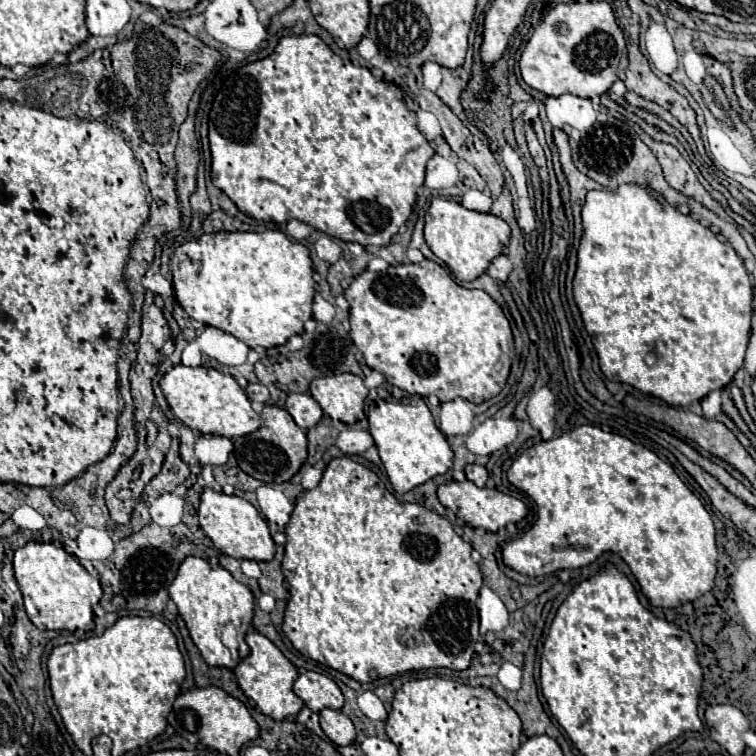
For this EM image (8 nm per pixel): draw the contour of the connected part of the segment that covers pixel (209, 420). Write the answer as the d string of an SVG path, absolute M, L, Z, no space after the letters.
M176 365L160 379L160 389L172 409L172 413L190 429L202 435L242 437L256 431L262 425L260 415L252 409L244 389L232 375L226 375L212 367L186 367Z

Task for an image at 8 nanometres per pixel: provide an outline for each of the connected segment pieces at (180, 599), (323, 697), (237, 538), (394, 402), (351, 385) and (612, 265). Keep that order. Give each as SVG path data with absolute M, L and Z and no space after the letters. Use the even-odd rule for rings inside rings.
M198 557L184 559L168 593L178 607L178 613L186 621L186 627L190 631L194 645L198 647L200 655L204 657L204 661L208 665L234 669L238 665L239 659L249 654L250 650L244 638L238 638L239 658L237 659L232 657L230 649L222 643L222 629L226 623L232 623L238 637L237 629L250 628L254 615L254 597L250 593L250 589L246 585L242 585L240 581L236 581L222 565L214 565L214 563L210 563L206 559L198 559Z
M306 671L296 679L294 693L314 713L320 713L322 709L342 709L344 705L344 697L338 685L330 677L314 671Z
M204 489L200 493L198 519L200 519L200 527L212 539L214 547L218 547L228 557L252 559L252 561L274 559L274 541L270 537L268 525L260 517L260 513L254 509L254 505L248 503L246 499L236 497L236 495L226 495L214 489Z
M420 397L408 399L390 399L370 405L368 411L370 435L376 441L386 475L396 493L408 493L410 489L426 483L436 475L444 475L452 467L452 447L442 431L436 427L434 417Z
M340 373L314 379L310 383L310 395L332 419L348 425L364 419L364 399L368 395L368 389L358 375Z
M624 183L616 191L588 191L582 207L582 229L584 233L578 247L578 269L574 275L574 301L582 313L584 327L592 337L592 345L600 357L600 369L606 375L606 379L616 383L628 383L640 389L642 393L654 395L670 405L680 405L680 407L688 407L690 403L706 397L710 391L726 387L732 381L734 373L744 363L744 353L750 339L750 319L752 319L752 299L754 299L750 275L746 273L744 261L736 255L734 247L720 241L720 237L712 233L708 227L704 227L700 221L680 213L676 205L664 201L656 191L642 187L638 183ZM652 345L656 345L654 367L646 365L644 361L644 357L652 351Z

